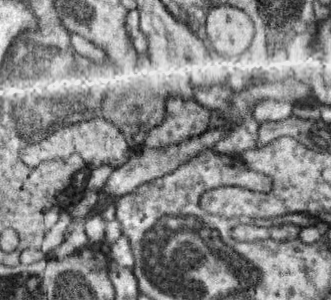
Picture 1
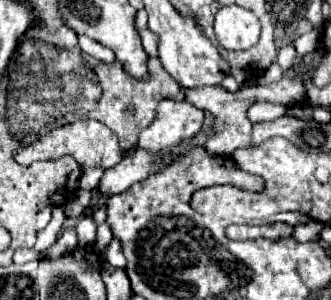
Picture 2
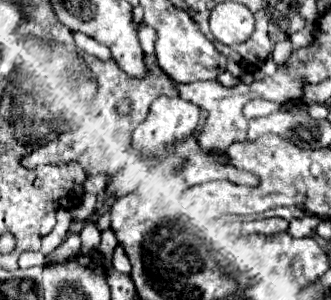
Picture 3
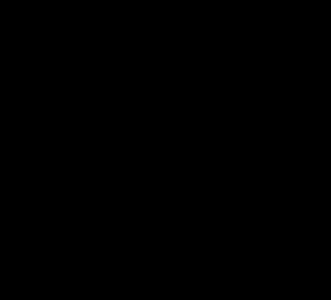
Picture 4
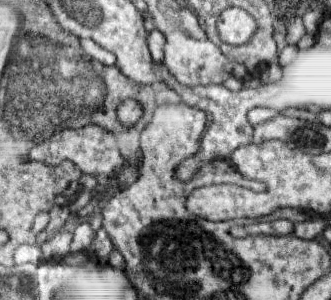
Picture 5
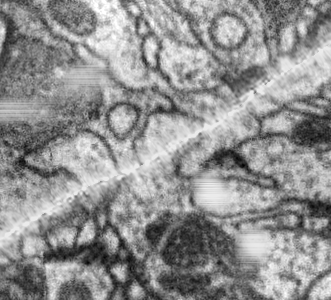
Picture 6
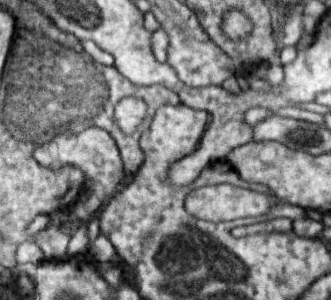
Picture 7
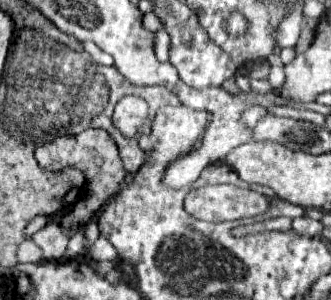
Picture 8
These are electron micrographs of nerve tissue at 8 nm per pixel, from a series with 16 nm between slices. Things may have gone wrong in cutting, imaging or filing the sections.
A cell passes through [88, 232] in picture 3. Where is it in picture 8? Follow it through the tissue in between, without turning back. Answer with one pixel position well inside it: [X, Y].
[76, 244]

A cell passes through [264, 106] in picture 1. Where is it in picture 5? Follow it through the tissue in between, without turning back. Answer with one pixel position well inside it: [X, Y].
[259, 115]

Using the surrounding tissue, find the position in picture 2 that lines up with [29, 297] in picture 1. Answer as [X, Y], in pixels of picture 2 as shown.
[22, 297]

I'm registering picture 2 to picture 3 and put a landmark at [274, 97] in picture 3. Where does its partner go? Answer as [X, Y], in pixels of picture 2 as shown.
[279, 101]

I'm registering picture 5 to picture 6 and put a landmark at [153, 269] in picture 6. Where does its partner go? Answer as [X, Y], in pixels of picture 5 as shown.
[146, 275]

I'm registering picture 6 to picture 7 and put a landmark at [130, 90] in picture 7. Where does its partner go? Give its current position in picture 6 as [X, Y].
[123, 96]

